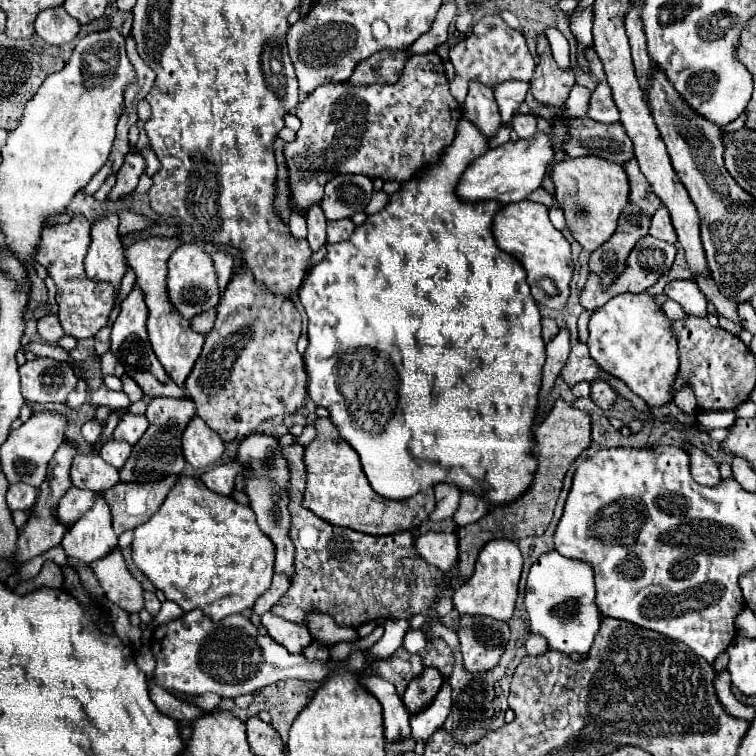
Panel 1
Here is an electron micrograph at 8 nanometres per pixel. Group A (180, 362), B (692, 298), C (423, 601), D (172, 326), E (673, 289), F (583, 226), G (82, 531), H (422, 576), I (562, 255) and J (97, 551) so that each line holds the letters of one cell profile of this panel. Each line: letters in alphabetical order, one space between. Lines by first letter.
A D
B E
C H
F
G J
I

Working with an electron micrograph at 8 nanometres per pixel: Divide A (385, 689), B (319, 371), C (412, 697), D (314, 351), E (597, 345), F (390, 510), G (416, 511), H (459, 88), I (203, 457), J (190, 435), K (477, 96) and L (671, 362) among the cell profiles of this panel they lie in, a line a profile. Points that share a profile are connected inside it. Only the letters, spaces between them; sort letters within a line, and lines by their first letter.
A
B D
C
E L
F G
H
I J
K

